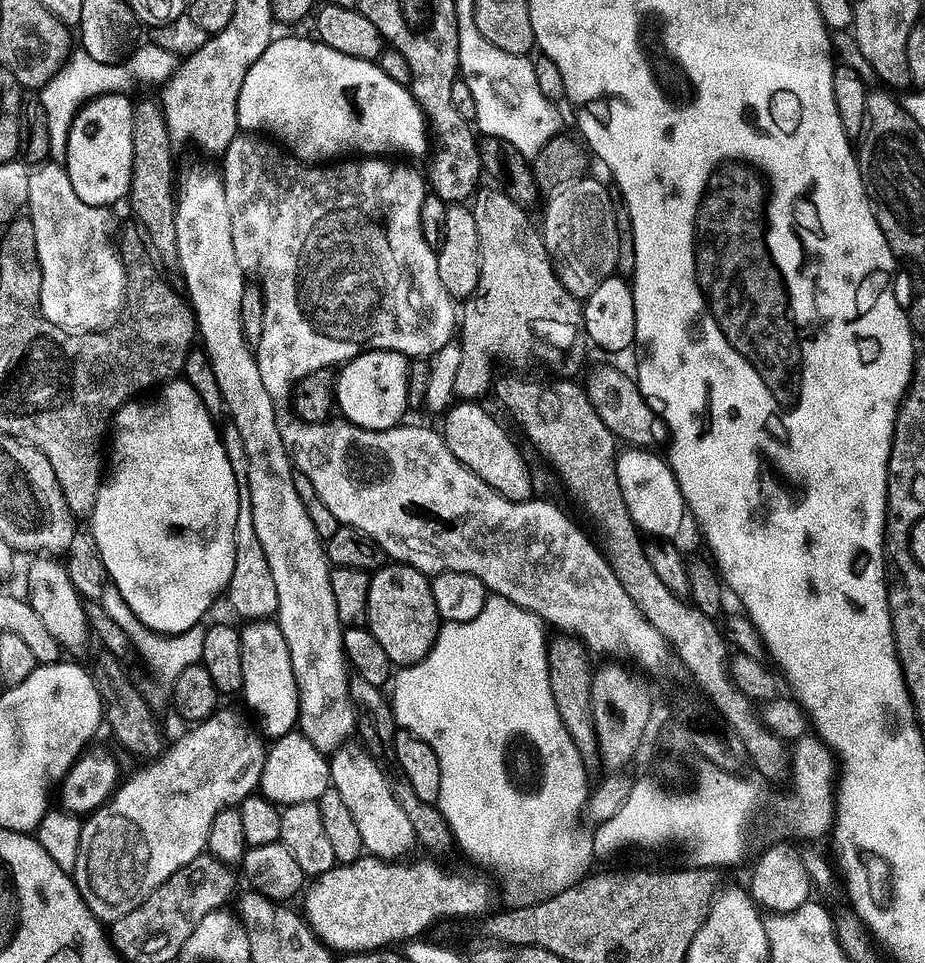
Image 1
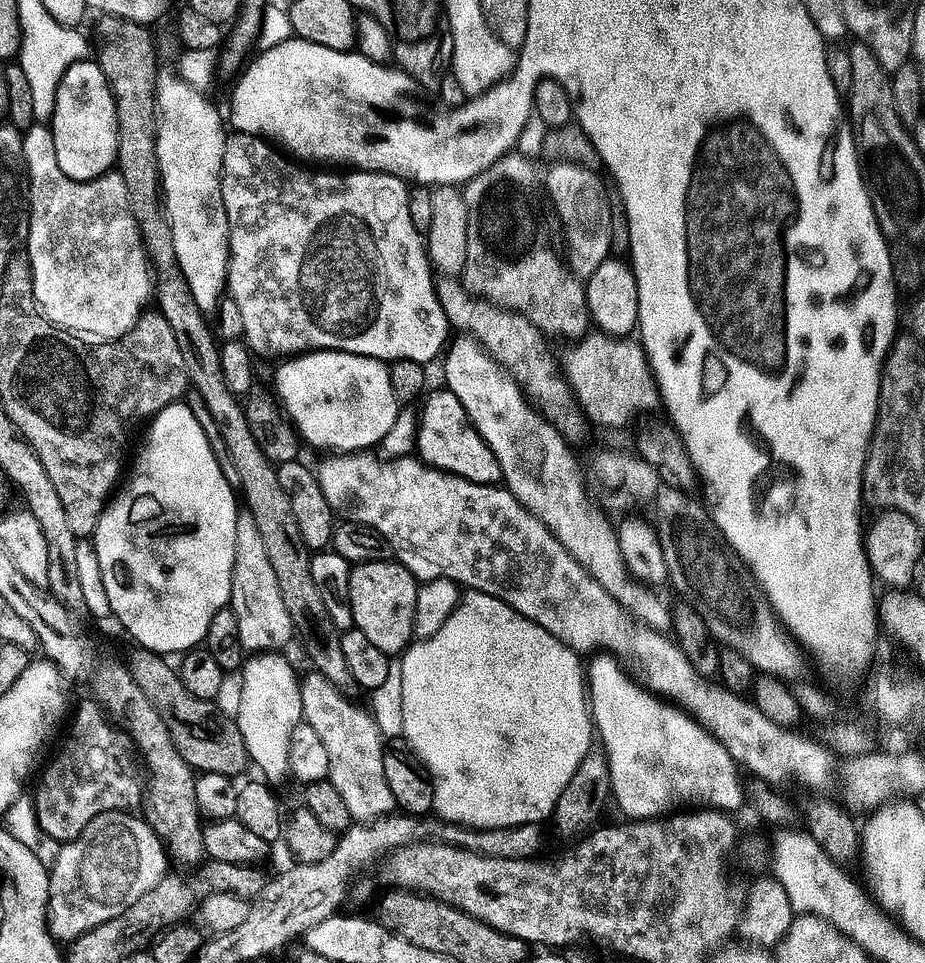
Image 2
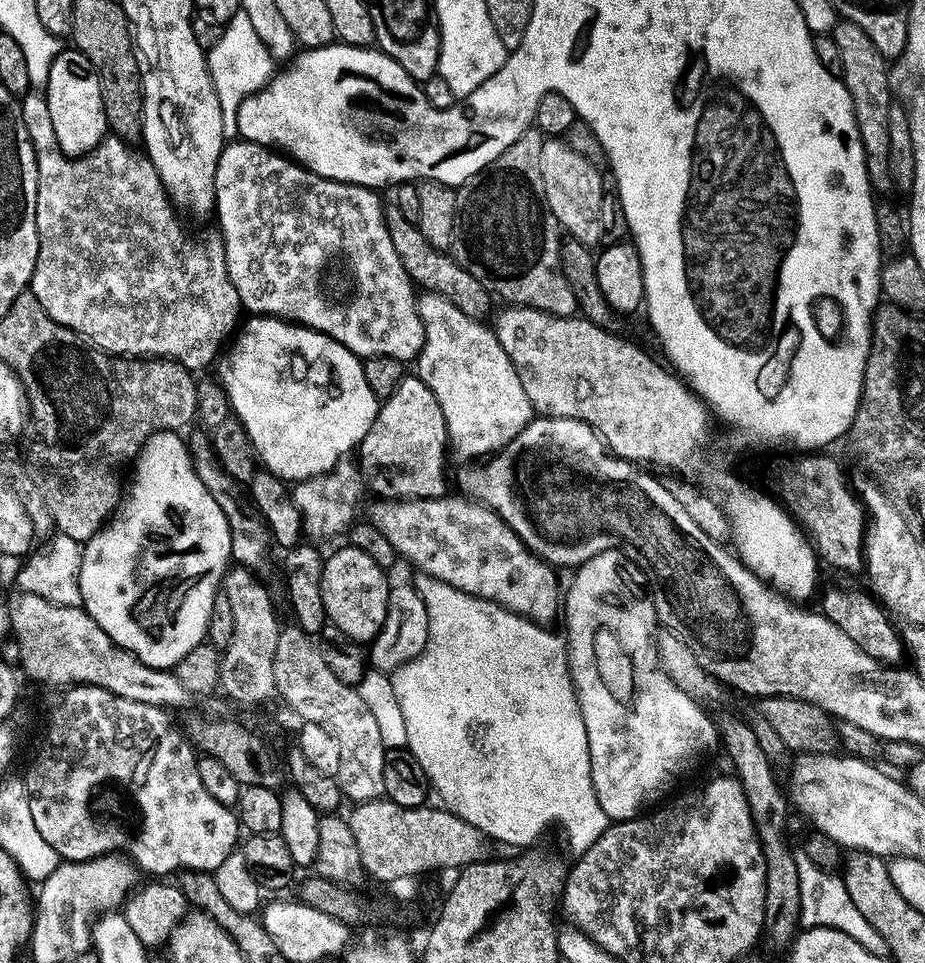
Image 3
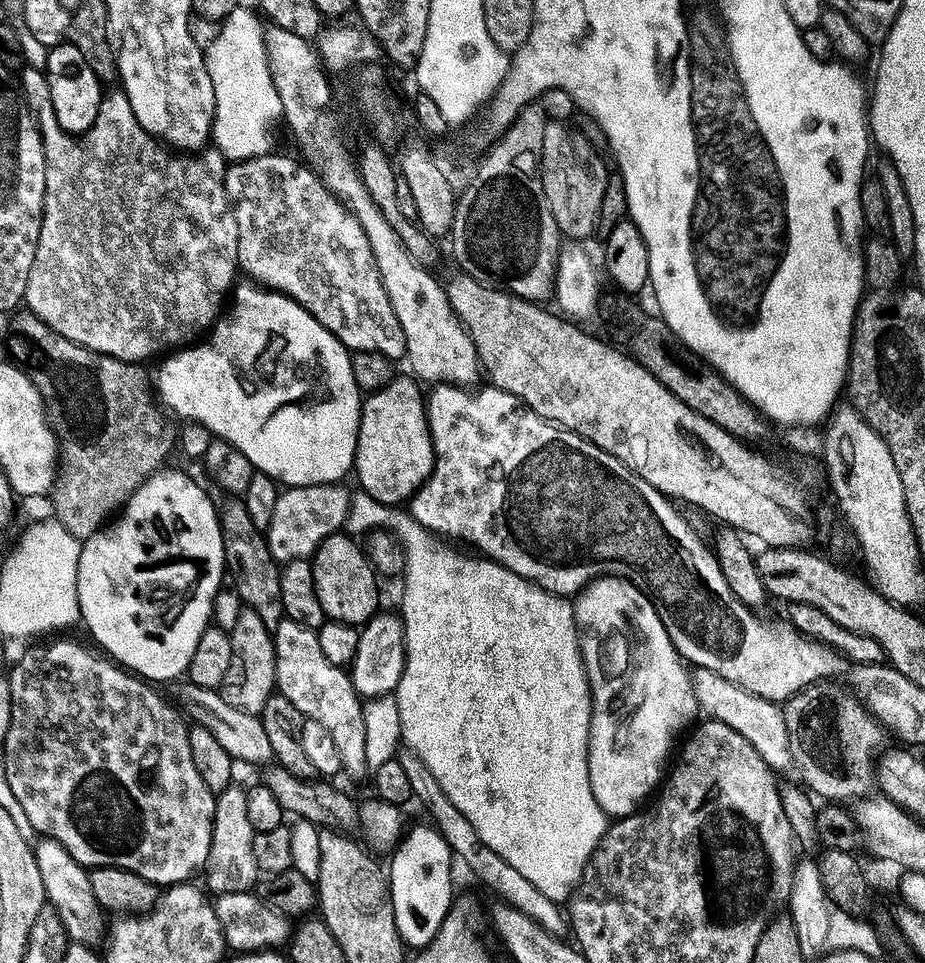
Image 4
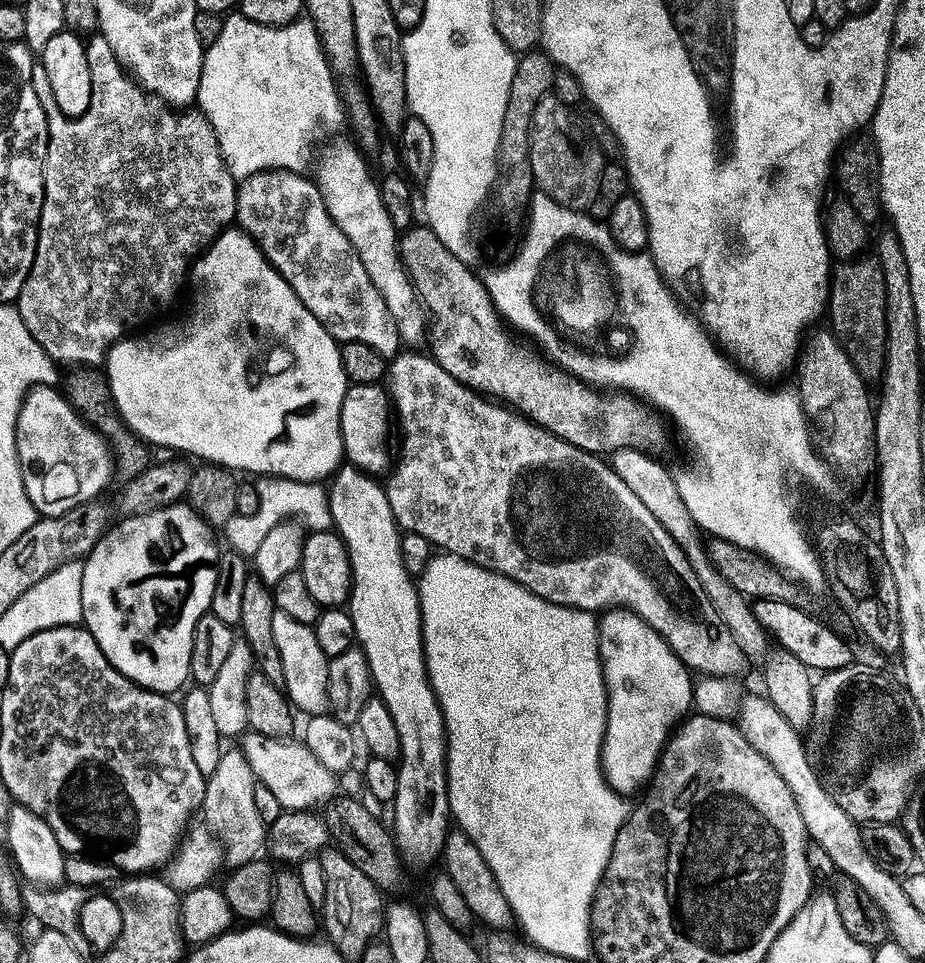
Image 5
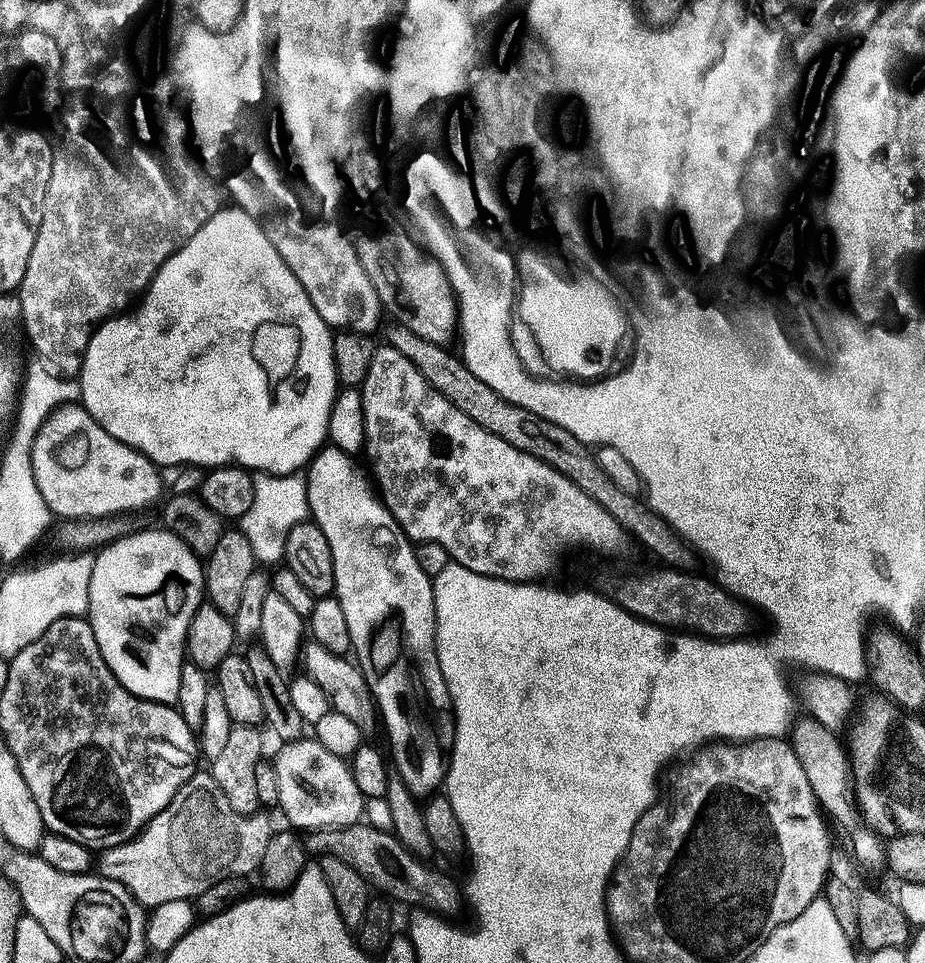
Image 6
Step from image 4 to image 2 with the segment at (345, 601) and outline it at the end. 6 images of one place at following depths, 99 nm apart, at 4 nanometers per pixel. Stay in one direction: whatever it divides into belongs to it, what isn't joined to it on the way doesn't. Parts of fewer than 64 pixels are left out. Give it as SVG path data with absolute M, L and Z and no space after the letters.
M383 560L358 564L348 580L348 604L352 607L352 624L391 658L408 651L415 637L415 611L421 585L416 575L403 563Z

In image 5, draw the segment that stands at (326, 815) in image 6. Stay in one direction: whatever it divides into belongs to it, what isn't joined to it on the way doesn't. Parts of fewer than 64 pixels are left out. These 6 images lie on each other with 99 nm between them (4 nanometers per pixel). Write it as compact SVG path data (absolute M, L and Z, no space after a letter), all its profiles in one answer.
M249 731L243 737L242 742L244 742L242 751L245 758L250 762L250 770L254 770L259 783L270 788L271 793L281 803L283 811L310 812L319 809L319 804L322 804L322 806L327 805L337 795L337 777L330 770L326 770L326 766L322 766L322 762L318 762L318 758L314 758L314 754L310 754L310 750L304 747L303 743L296 742L296 744L292 744L293 742L288 740L271 740L254 731Z

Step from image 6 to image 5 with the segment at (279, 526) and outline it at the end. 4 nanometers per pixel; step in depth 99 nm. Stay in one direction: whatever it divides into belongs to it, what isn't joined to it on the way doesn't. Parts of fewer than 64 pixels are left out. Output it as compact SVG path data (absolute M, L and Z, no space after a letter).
M261 477L256 484L254 491L259 498L257 512L248 516L237 513L222 530L228 546L245 559L253 559L270 532L287 521L308 520L315 531L327 531L331 527L330 496L321 489L321 485L284 477Z

